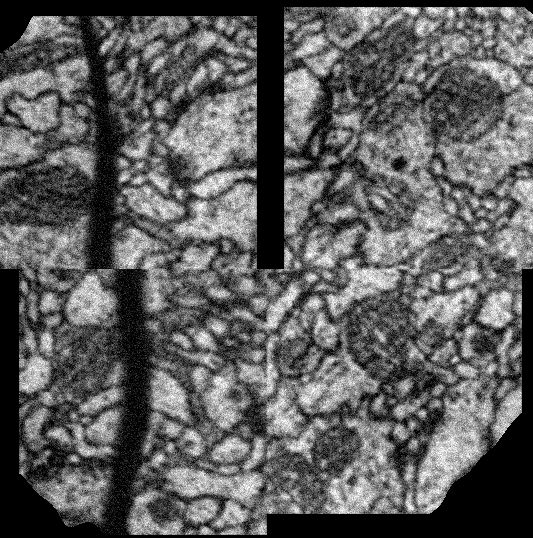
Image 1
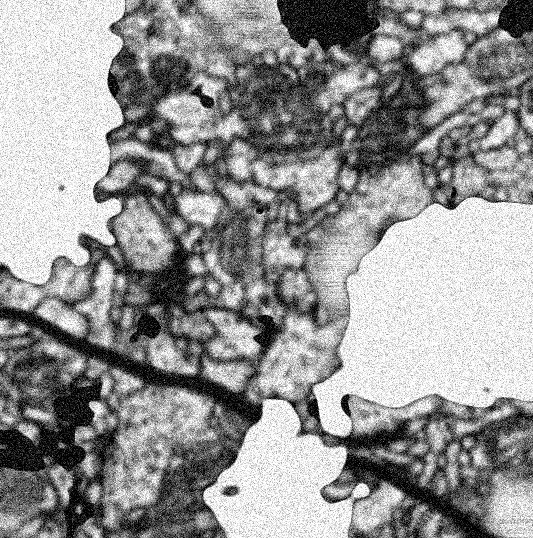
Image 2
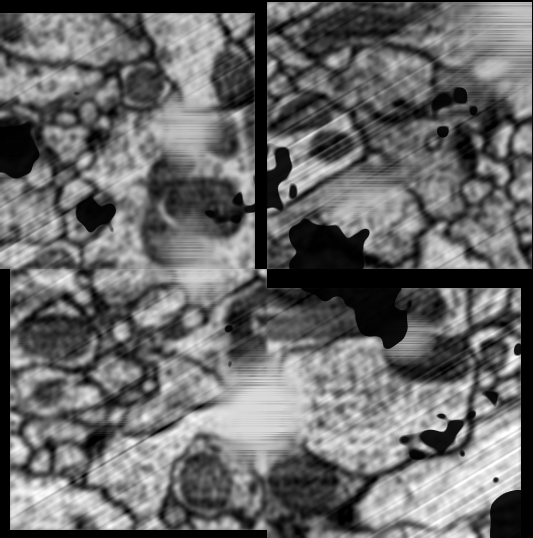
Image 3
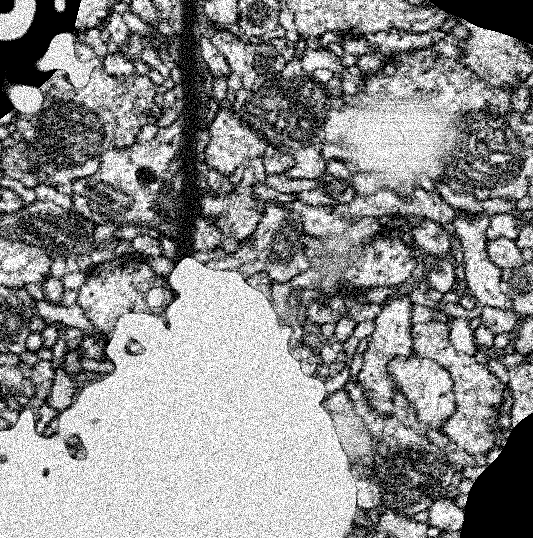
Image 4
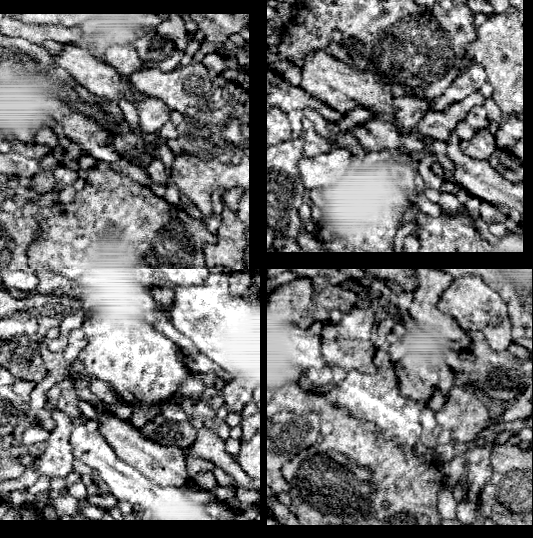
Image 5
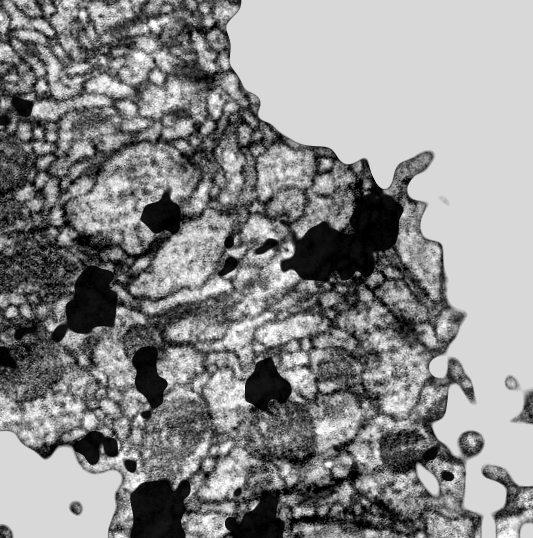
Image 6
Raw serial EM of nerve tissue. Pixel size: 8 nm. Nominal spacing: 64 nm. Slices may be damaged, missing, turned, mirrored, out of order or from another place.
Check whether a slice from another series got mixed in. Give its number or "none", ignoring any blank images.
3

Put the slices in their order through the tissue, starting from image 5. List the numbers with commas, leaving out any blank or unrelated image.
5, 2, 4, 1, 6

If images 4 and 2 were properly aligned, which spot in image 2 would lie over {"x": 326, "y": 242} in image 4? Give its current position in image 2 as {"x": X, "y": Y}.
{"x": 195, "y": 229}

